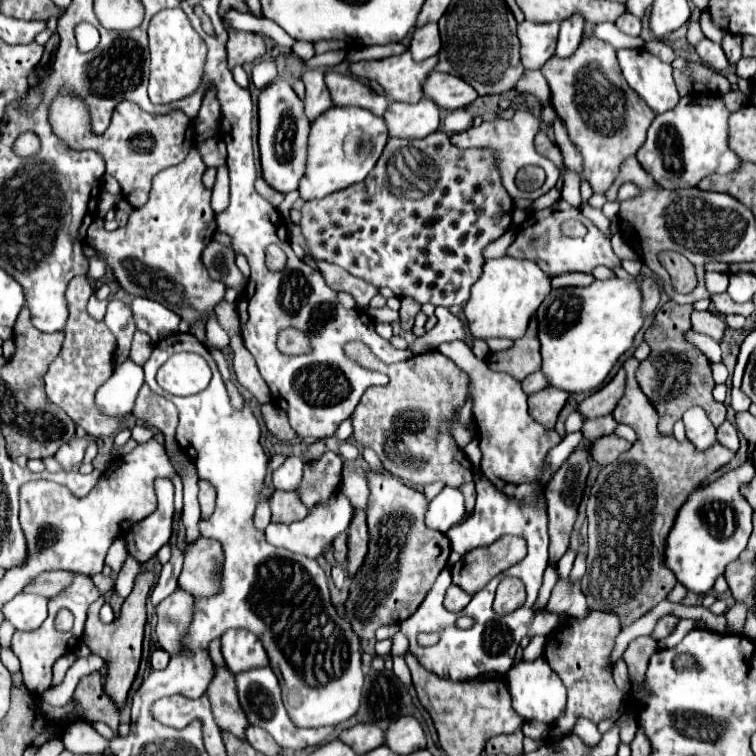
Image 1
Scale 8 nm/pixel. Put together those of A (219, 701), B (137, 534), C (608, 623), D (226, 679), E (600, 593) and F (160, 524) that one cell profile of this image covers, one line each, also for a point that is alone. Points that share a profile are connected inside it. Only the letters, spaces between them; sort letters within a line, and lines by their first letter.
A D
B F
C
E

